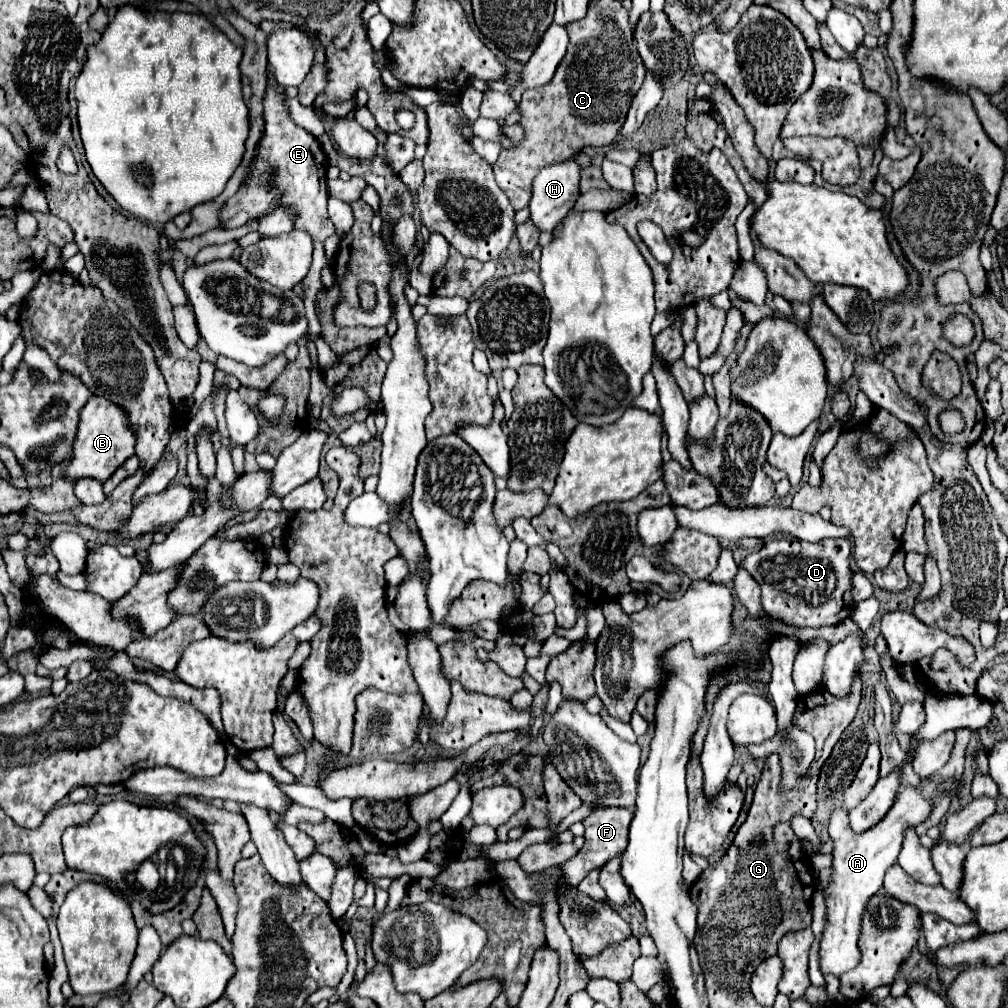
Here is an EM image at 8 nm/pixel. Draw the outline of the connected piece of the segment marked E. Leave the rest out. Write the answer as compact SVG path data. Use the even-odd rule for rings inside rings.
M274 78L268 80L268 90L264 96L264 112L266 112L266 130L264 138L260 142L260 154L256 160L256 176L252 176L252 184L246 190L240 190L234 194L224 208L220 210L220 222L230 220L236 212L246 210L252 214L252 218L258 218L258 214L268 214L276 206L292 206L298 210L296 228L308 228L314 242L324 242L330 234L334 234L334 224L326 216L326 200L328 200L328 188L326 188L326 170L328 170L328 158L322 152L318 140L304 130L302 126L294 124L288 118L288 112L282 104L284 88L274 82ZM272 166L276 166L276 176L270 176ZM282 194L278 202L274 202L274 196Z

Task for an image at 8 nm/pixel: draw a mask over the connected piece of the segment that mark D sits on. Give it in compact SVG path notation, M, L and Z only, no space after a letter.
M798 538L772 540L760 550L748 554L742 560L742 568L760 584L762 590L762 608L770 616L784 620L794 628L820 628L826 624L838 624L854 614L854 600L848 596L852 592L852 570L850 570L852 542L848 538L824 538L820 542L804 542Z

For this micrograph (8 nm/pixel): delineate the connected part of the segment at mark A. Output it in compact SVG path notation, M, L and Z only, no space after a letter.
M906 786L900 790L898 800L890 808L890 812L872 828L861 834L854 834L848 826L848 810L836 808L828 822L828 834L834 840L834 862L832 862L832 880L826 892L828 906L828 922L820 942L820 970L824 974L832 972L836 976L856 968L860 960L858 950L858 934L860 934L860 916L868 900L882 888L884 874L890 866L896 864L896 856L900 852L900 840L904 836L906 826L918 826L930 814L932 804L918 794L918 786Z

